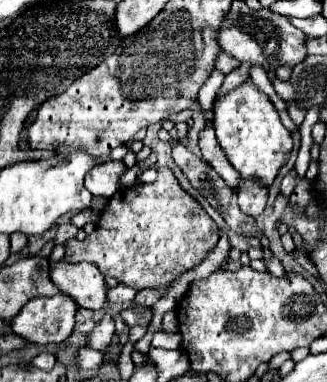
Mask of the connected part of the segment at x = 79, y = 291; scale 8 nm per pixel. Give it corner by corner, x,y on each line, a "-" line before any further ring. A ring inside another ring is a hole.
61,260
57,264
51,264
51,280
81,308
101,310
107,304
109,286
105,284
105,276
91,262
69,264

